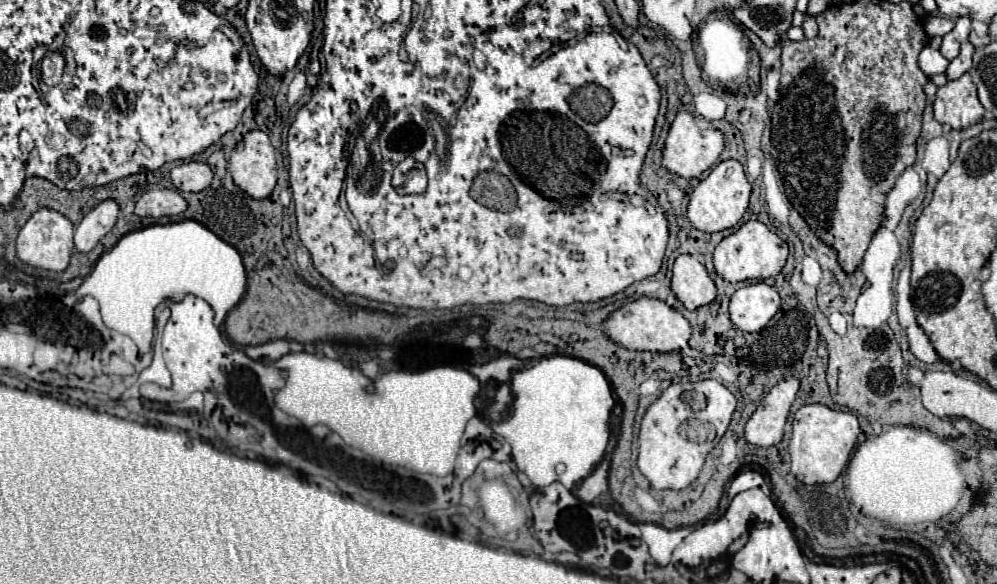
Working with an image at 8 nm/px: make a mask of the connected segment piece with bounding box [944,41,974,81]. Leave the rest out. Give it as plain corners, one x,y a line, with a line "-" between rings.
964,41
962,49
960,49
960,55
948,65
948,69
944,73
948,77
948,81
958,79
962,73
970,71
970,67
972,67
972,55
974,55
974,45
970,41

